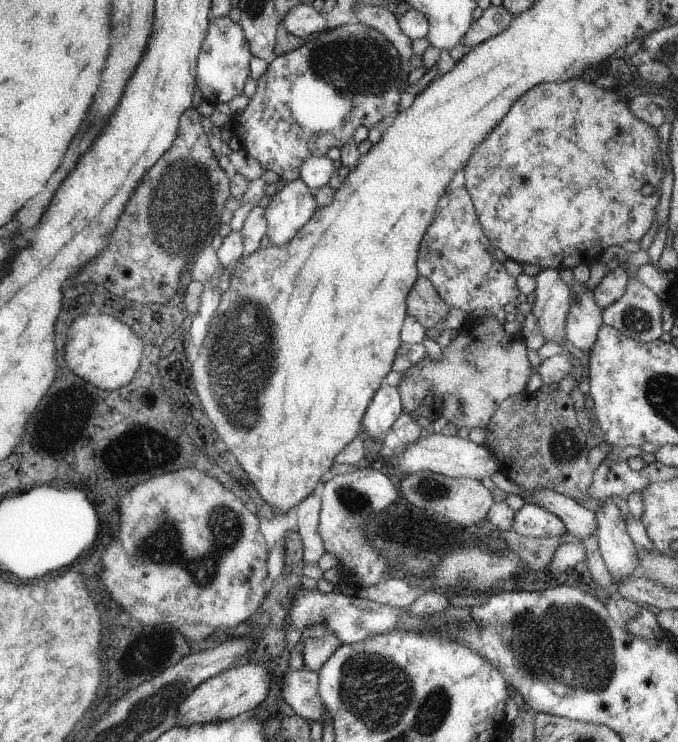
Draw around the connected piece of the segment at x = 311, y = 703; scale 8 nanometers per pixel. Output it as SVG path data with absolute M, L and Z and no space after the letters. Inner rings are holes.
M308 669L292 670L284 675L281 696L295 714L312 722L324 723L327 708L319 695L319 676Z

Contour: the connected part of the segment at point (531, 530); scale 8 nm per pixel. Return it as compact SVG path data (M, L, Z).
M528 503L516 511L512 530L522 536L536 536L538 538L551 538L564 535L567 532L564 522L558 516L540 508L540 506Z

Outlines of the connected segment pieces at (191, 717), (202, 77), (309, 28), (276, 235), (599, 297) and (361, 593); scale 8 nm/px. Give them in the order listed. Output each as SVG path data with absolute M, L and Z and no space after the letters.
M249 661L243 666L234 665L216 676L205 680L197 686L180 703L175 726L194 726L194 724L210 724L218 720L238 718L242 712L254 711L270 692L270 670L263 663Z
M222 17L211 18L210 23L211 26L207 30L206 40L203 42L203 48L200 49L196 65L198 87L208 110L219 102L230 102L234 96L242 94L244 84L250 76L248 64L253 57L250 44L239 22L234 22L230 17Z
M298 5L288 10L288 14L281 19L287 32L300 38L308 37L314 32L326 31L332 24L328 22L327 15L315 10L312 5Z
M302 179L281 181L282 186L265 208L270 244L284 246L319 210L315 193Z
M613 265L610 272L606 272L592 290L596 304L602 309L620 300L626 293L629 281L630 274L621 266Z
M400 575L386 578L368 588L356 587L355 591L358 598L371 600L382 606L405 609L410 608L423 593L421 590L412 588L410 583Z

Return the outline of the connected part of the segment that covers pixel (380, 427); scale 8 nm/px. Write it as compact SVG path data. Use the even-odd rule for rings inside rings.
M385 384L372 397L364 414L364 432L376 442L383 440L396 420L403 414L402 395L397 387Z

